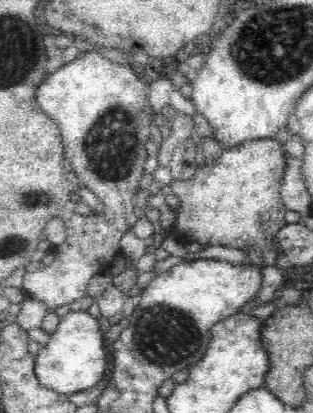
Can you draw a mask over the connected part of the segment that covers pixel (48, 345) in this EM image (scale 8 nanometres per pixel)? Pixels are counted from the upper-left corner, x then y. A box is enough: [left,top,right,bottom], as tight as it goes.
[34,310,107,396]

